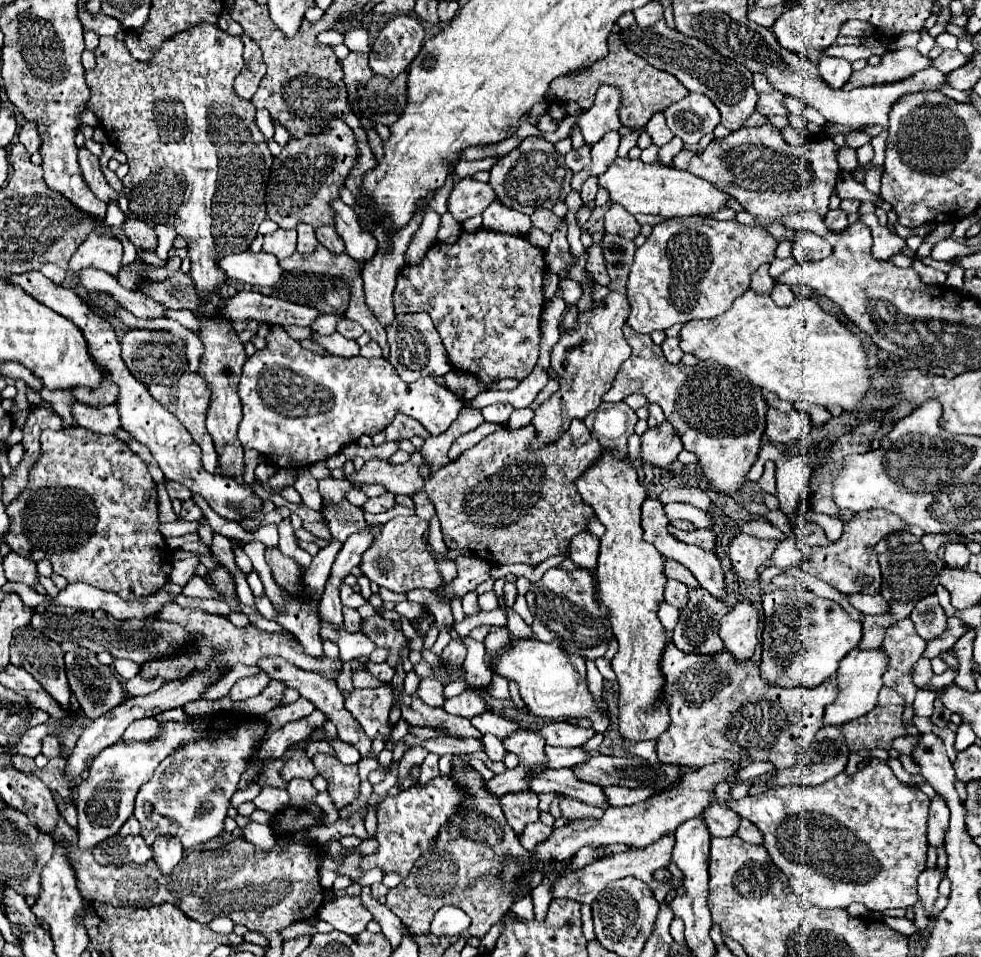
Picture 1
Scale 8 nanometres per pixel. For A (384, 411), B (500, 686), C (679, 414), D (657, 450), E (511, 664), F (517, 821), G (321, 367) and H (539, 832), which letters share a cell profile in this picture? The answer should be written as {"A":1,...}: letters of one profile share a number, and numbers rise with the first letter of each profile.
{"A":1,"B":2,"C":3,"D":4,"E":5,"F":6,"G":1,"H":7}

